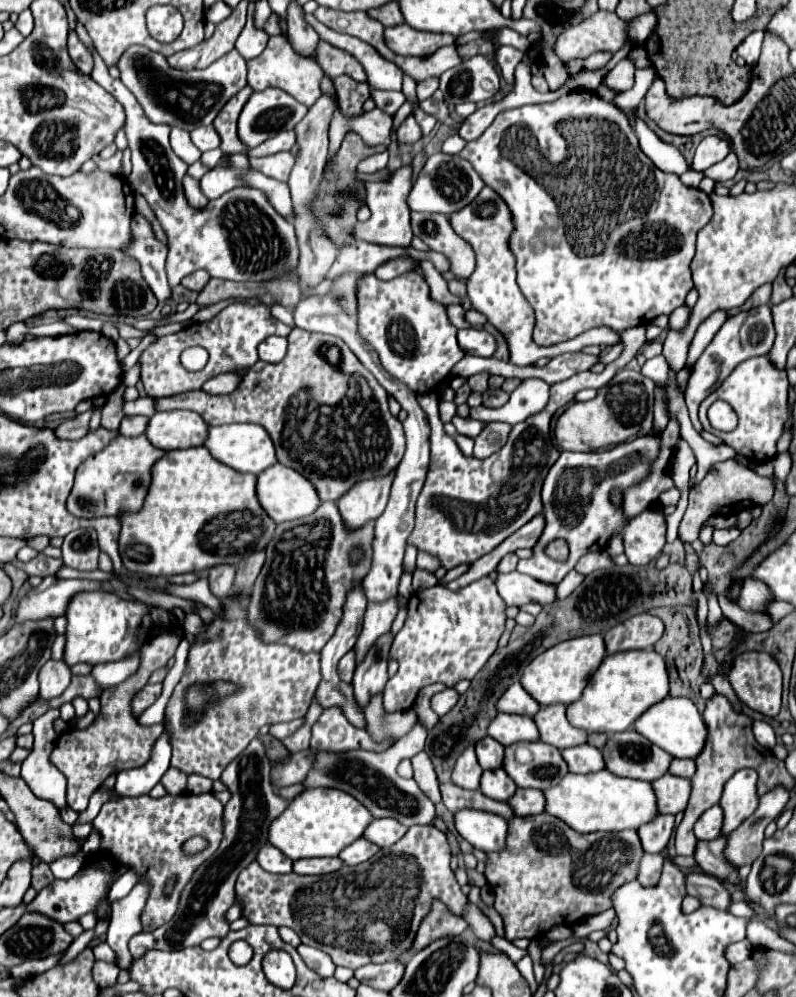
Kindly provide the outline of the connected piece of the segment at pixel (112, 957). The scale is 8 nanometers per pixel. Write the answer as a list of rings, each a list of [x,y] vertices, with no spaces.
[[[106,942],[94,947],[93,954],[96,960],[116,963],[116,954]]]

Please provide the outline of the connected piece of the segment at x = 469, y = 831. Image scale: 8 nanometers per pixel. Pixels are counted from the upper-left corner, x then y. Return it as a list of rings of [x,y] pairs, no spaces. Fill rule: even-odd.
[[[461,810],[455,814],[457,832],[483,852],[503,850],[507,842],[507,820],[491,812]]]

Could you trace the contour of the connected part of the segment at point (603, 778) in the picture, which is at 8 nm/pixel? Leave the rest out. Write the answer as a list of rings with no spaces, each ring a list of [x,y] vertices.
[[[599,770],[593,774],[567,774],[557,786],[545,792],[547,806],[545,812],[563,820],[573,830],[587,832],[619,832],[637,830],[639,826],[651,822],[657,812],[655,790],[649,782],[627,780],[611,774],[609,770]]]

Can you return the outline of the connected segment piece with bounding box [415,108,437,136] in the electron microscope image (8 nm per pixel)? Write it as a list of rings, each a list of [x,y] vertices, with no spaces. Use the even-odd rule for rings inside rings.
[[[421,108],[415,112],[415,120],[419,122],[419,126],[421,126],[421,132],[423,132],[423,136],[429,136],[431,134],[431,130],[433,130],[433,126],[437,124],[437,120],[433,118],[433,116],[429,116],[429,114],[425,114]]]

